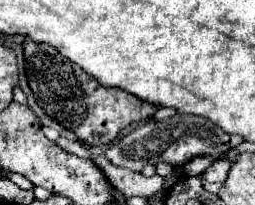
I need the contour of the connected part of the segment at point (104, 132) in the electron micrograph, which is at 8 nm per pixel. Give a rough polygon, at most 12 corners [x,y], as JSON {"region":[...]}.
{"region":[[25,38],[37,104],[83,144],[105,146],[157,106],[103,88]]}

